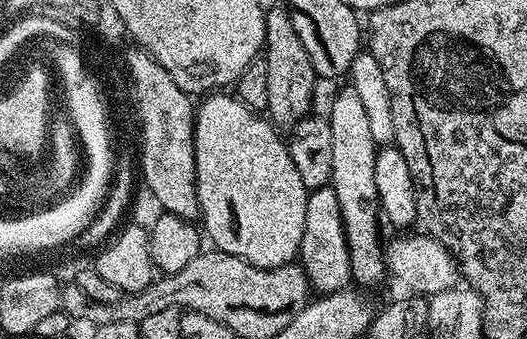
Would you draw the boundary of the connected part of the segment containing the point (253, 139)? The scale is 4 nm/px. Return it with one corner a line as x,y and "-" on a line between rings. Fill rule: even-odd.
209,93
196,104
195,118
193,120
193,152
195,153
195,177
197,178
197,209
199,212
199,223
216,250
223,253
231,253
243,261
247,261
256,267
281,267
284,263
292,263
298,258
301,242
303,241
303,221
307,217
307,197
310,188
303,185
299,178
299,169
295,169
295,161
291,161
286,140
281,139
278,128
264,114
258,113
238,99
236,94

